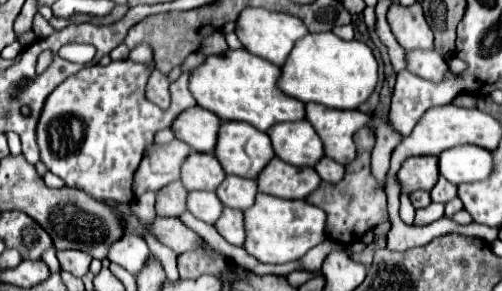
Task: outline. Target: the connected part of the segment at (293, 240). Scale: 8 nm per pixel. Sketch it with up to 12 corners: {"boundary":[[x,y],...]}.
{"boundary":[[258,194],[244,212],[248,254],[302,258],[326,240],[324,210]]}

